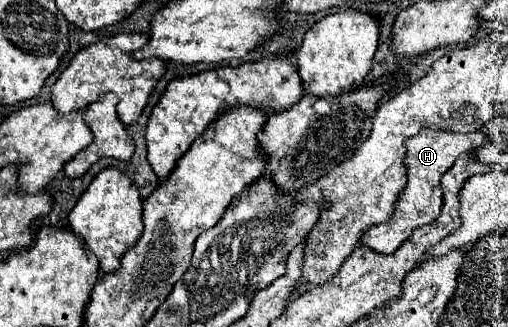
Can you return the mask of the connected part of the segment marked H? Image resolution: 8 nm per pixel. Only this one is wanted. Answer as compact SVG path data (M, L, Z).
M421 129L415 137L407 141L407 185L401 191L395 211L387 223L371 225L363 231L359 245L377 251L381 255L391 255L399 249L399 245L411 237L411 233L423 225L429 225L435 221L441 213L443 205L443 191L441 191L441 177L453 167L459 155L473 151L479 147L479 131L469 133L469 135L455 135L455 133L445 133L445 131L431 131L431 129Z

